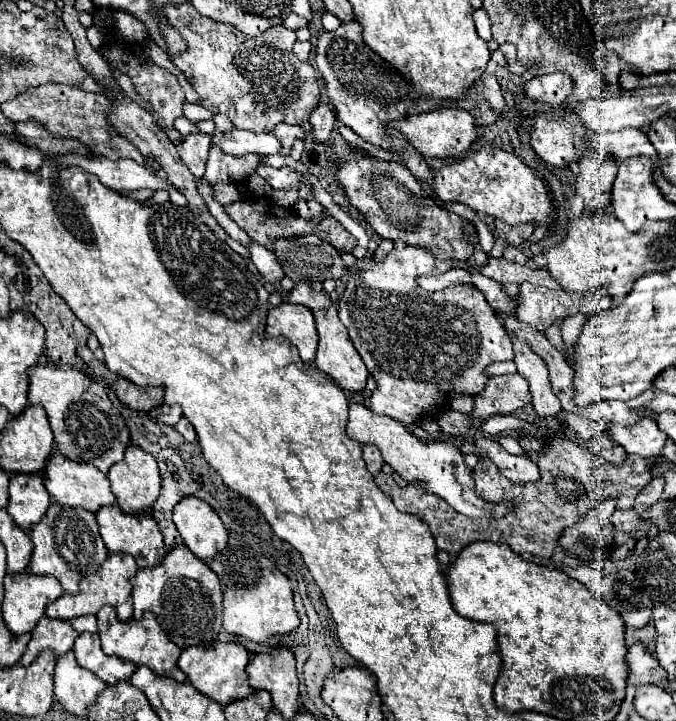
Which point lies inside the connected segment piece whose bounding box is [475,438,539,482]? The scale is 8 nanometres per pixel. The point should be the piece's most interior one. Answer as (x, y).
(517, 468)

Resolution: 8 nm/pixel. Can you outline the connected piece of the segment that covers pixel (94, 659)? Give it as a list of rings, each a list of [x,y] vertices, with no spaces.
[[[81,634],[75,640],[75,656],[77,662],[97,674],[105,684],[117,684],[121,680],[129,680],[135,672],[135,664],[127,664],[127,660],[121,660],[117,656],[107,656],[101,650],[101,642],[97,634]]]

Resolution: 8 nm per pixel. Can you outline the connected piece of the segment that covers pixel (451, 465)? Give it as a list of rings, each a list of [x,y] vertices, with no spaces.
[[[361,404],[349,406],[349,422],[347,422],[347,436],[357,440],[359,444],[375,444],[381,450],[383,460],[393,468],[393,472],[401,474],[401,478],[409,484],[423,484],[423,490],[443,498],[455,512],[473,516],[473,518],[503,518],[511,512],[509,502],[487,502],[475,494],[475,478],[473,470],[467,468],[463,454],[447,442],[433,442],[425,444],[415,438],[405,426],[389,416],[377,416],[369,408]]]

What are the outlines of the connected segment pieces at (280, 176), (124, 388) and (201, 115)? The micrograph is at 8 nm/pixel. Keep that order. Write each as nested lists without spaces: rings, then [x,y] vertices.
[[[259,164],[257,172],[259,172],[259,176],[265,178],[275,190],[283,190],[283,188],[289,188],[289,186],[296,186],[299,188],[299,198],[307,198],[307,196],[311,194],[311,184],[305,181],[302,175],[295,172],[293,168],[271,168],[271,166]]]
[[[113,374],[113,390],[119,396],[121,404],[125,404],[131,410],[137,412],[149,412],[151,408],[159,406],[163,402],[163,388],[153,388],[153,386],[145,386],[139,388],[127,380],[123,380],[121,376]]]
[[[187,102],[187,118],[189,118],[191,122],[211,120],[211,118],[213,118],[213,112],[205,110],[203,106],[197,106],[197,104],[189,104],[189,102]]]

